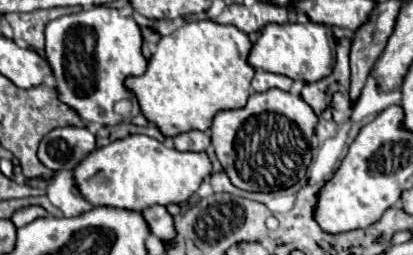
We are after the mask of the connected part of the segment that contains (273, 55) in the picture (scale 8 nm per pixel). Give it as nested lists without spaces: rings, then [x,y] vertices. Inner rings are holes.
[[[284,23],[268,25],[260,31],[260,39],[254,43],[248,63],[254,69],[286,75],[294,81],[314,83],[332,73],[335,64],[336,39],[332,28],[322,23]]]

